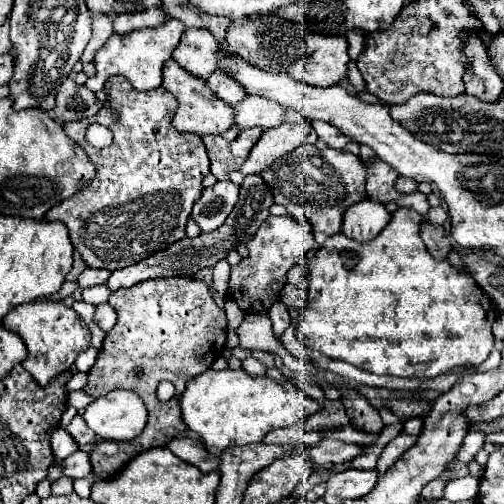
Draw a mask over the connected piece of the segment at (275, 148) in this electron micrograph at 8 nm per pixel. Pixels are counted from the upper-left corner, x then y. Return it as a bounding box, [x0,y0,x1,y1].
[239,117,311,175]

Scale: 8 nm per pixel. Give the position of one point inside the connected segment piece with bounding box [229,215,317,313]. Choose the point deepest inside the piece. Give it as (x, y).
(280, 242)

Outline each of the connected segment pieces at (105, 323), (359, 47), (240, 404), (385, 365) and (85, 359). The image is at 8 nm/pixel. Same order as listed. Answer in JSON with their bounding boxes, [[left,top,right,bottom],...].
[[95,303,117,331],[345,31,365,61],[179,369,319,457],[297,207,497,379],[75,347,97,371]]

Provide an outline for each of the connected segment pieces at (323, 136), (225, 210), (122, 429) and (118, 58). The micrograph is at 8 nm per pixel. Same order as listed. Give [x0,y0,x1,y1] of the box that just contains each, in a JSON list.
[[313,121,349,149],[191,181,239,231],[83,391,147,441],[85,19,185,91]]

